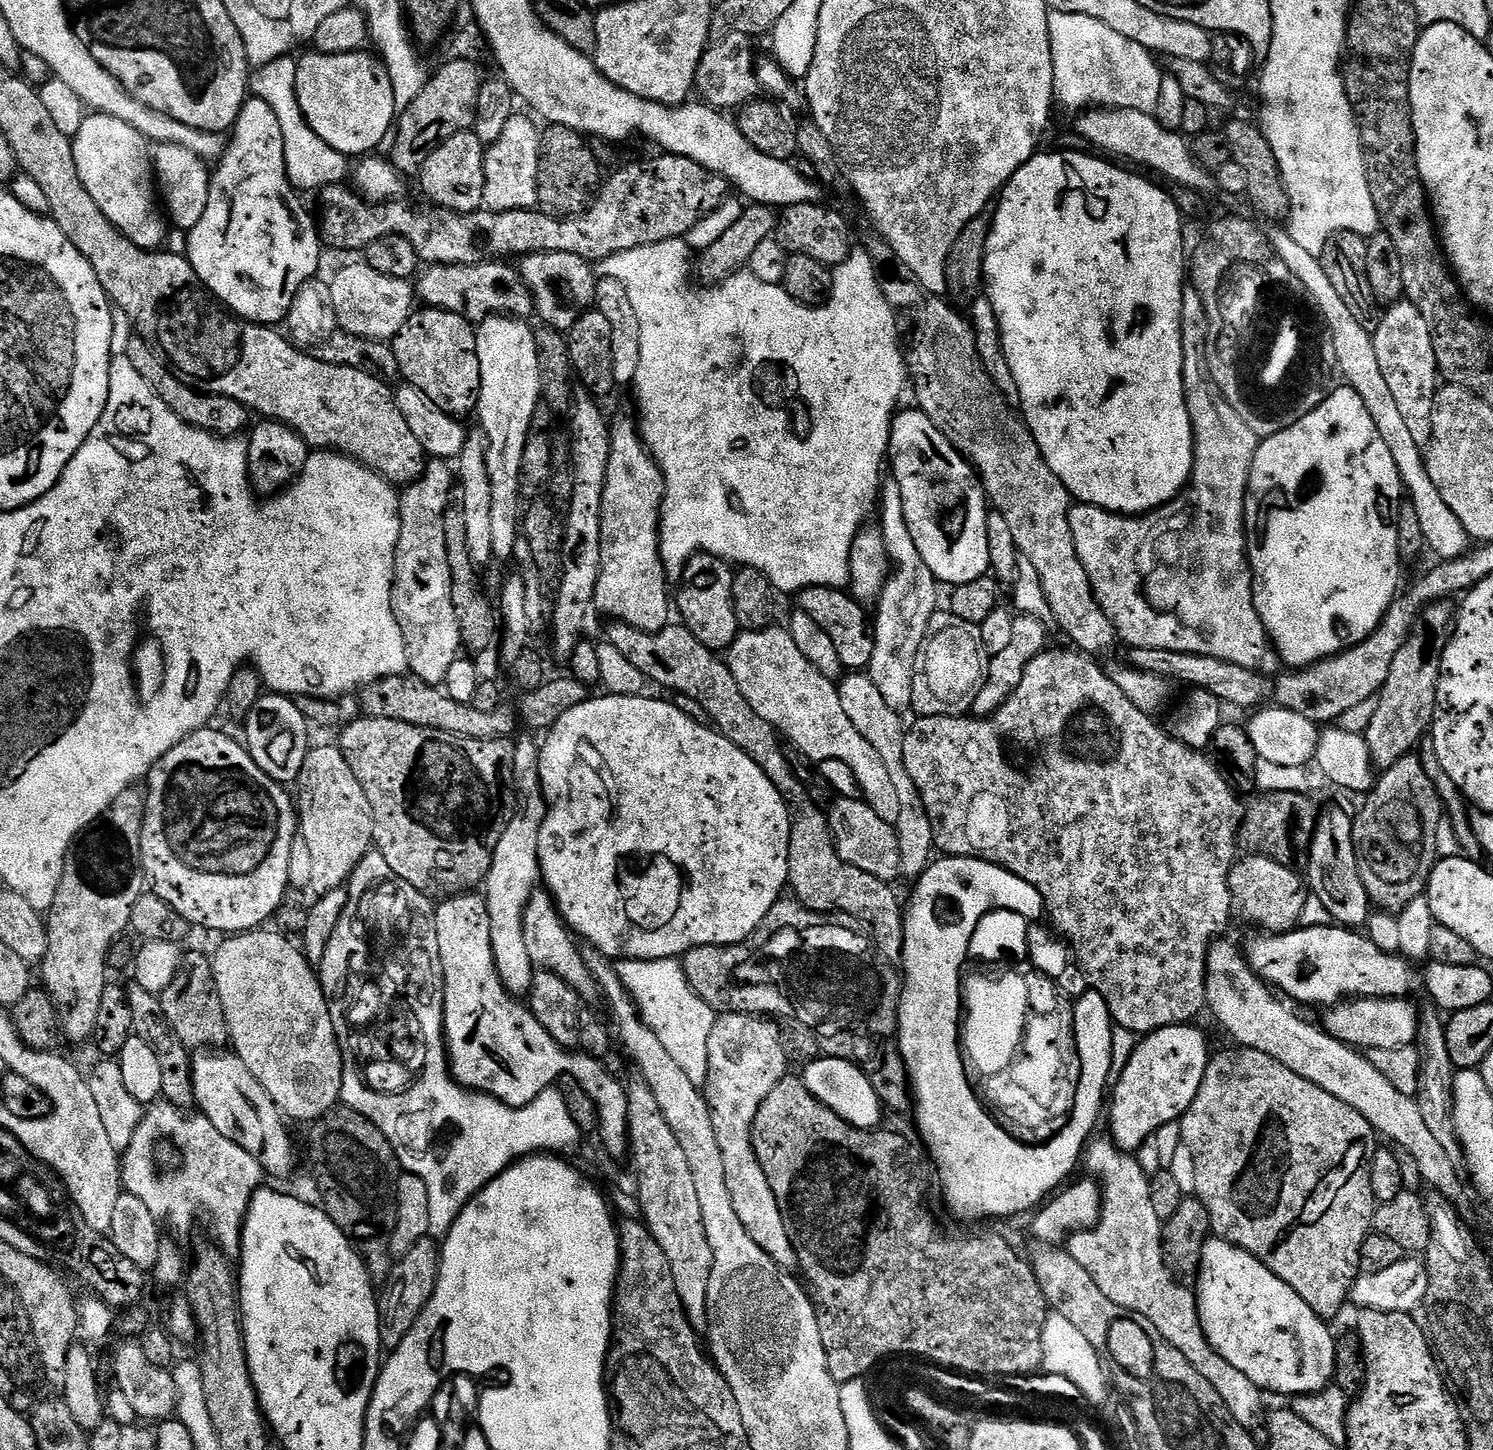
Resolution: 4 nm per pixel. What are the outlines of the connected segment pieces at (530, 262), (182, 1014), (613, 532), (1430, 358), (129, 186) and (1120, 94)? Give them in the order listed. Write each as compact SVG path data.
M534 254L519 261L518 271L532 294L535 315L541 316L547 327L567 333L578 318L597 303L597 274L592 273L593 265L574 254Z
M188 952L183 957L182 968L184 973L176 977L176 983L166 986L166 990L159 993L162 1010L173 1032L190 1050L223 1049L229 1043L228 1023L222 1010L222 998L218 998L211 959Z
M620 416L617 420L611 421L612 441L610 442L610 462L606 464L606 486L602 490L602 562L600 577L597 580L595 607L605 612L606 615L612 616L613 621L621 624L629 624L643 632L657 632L663 628L669 627L671 616L674 616L674 600L668 596L668 587L670 581L664 573L664 563L660 557L660 508L664 505L664 474L656 465L656 458L649 452L648 447L644 444L644 437L640 435L640 430L635 419L628 416Z
M1406 298L1387 305L1383 311L1384 317L1381 318L1380 325L1372 332L1374 350L1378 353L1378 366L1382 366L1382 374L1390 391L1394 393L1401 414L1406 418L1410 434L1414 434L1414 442L1424 446L1432 439L1432 415L1438 391L1433 334L1418 306L1414 306Z
M88 114L82 122L82 130L78 130L72 140L72 149L78 178L82 178L82 186L86 186L90 198L98 202L98 210L102 210L102 214L106 214L134 246L145 250L159 249L167 241L170 228L158 199L154 156L149 141L120 118Z
M1052 10L1048 13L1048 25L1050 26L1050 50L1054 58L1054 82L1056 83L1054 100L1059 107L1061 104L1064 108L1080 108L1076 110L1088 110L1093 106L1099 106L1104 110L1110 108L1133 108L1139 112L1155 113L1156 107L1158 106L1158 93L1162 87L1162 78L1165 73L1156 65L1157 57L1153 53L1147 52L1142 46L1138 46L1138 42L1130 42L1130 38L1118 34L1118 30L1110 30L1110 26L1106 26L1106 22L1102 22L1098 18L1090 18L1086 14Z

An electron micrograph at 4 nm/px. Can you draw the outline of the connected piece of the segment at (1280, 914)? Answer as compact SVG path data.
M1244 854L1237 859L1230 870L1228 885L1233 913L1264 934L1293 931L1300 924L1302 910L1310 895L1305 877L1297 869L1255 854Z

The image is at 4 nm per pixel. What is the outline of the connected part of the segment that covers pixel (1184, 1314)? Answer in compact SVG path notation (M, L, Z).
M1111 1139L1095 1140L1087 1145L1082 1168L1088 1171L1085 1173L1089 1177L1098 1181L1102 1189L1100 1221L1095 1228L1085 1228L1083 1232L1074 1232L1067 1237L1067 1252L1082 1270L1086 1270L1086 1274L1090 1274L1090 1278L1094 1278L1094 1282L1098 1282L1098 1290L1102 1290L1110 1302L1118 1302L1118 1306L1134 1310L1142 1314L1142 1318L1150 1318L1158 1334L1162 1334L1174 1350L1182 1350L1182 1358L1186 1358L1186 1362L1190 1362L1190 1366L1194 1366L1194 1370L1218 1390L1218 1398L1226 1402L1230 1414L1234 1414L1241 1426L1256 1430L1262 1424L1265 1393L1250 1382L1242 1370L1230 1366L1222 1354L1208 1345L1195 1291L1187 1284L1178 1283L1170 1270L1166 1270L1162 1258L1162 1222L1150 1203L1152 1182L1149 1173L1144 1173L1135 1155L1123 1152Z

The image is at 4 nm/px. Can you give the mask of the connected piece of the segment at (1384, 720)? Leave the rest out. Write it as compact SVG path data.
M1451 599L1435 600L1433 604L1427 604L1422 614L1414 622L1412 632L1406 638L1402 650L1394 657L1394 666L1390 666L1390 678L1382 686L1378 700L1378 710L1370 721L1370 726L1363 732L1363 738L1368 744L1372 755L1373 765L1383 770L1394 766L1403 756L1409 755L1412 748L1420 739L1425 739L1426 733L1432 727L1432 721L1436 718L1436 683L1440 681L1440 667L1448 640L1452 637L1452 630L1456 623L1458 608Z

